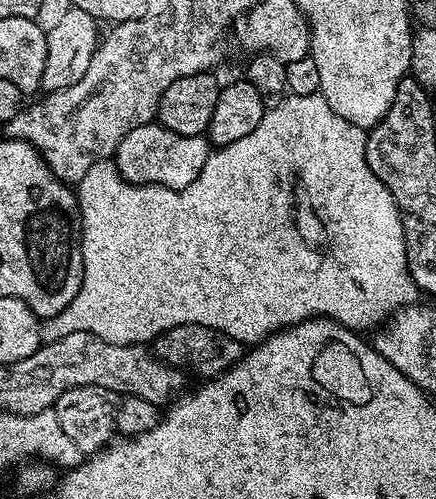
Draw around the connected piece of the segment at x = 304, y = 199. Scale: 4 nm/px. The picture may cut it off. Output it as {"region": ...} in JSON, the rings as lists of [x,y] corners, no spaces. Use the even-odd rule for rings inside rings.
{"region":[[[290,93],[275,103],[278,103],[275,107],[274,104],[267,106],[260,125],[256,125],[256,129],[252,129],[248,137],[240,137],[240,141],[232,141],[232,145],[211,150],[208,161],[204,161],[200,177],[196,177],[192,185],[179,191],[127,183],[110,161],[92,165],[92,169],[84,173],[84,177],[76,185],[78,210],[82,212],[82,284],[76,297],[72,297],[72,301],[60,314],[42,323],[42,338],[45,342],[51,343],[60,337],[68,337],[68,333],[87,331],[112,345],[146,345],[176,325],[208,325],[208,329],[216,329],[243,345],[253,345],[262,342],[275,331],[311,318],[312,313],[334,319],[351,329],[374,329],[391,318],[394,312],[419,302],[420,292],[410,275],[406,258],[406,233],[402,230],[402,214],[398,212],[396,201],[392,193],[388,193],[384,181],[380,181],[380,177],[376,177],[376,173],[368,169],[367,132],[352,125],[352,121],[344,121],[340,113],[332,113],[332,105],[328,105],[321,93]],[[346,239],[378,239],[378,243],[386,243],[386,279],[402,279],[402,291],[386,291],[386,295],[378,295],[378,291],[354,291],[354,279],[358,279],[358,275],[346,275],[346,271],[338,267],[338,247],[342,247]]]}

